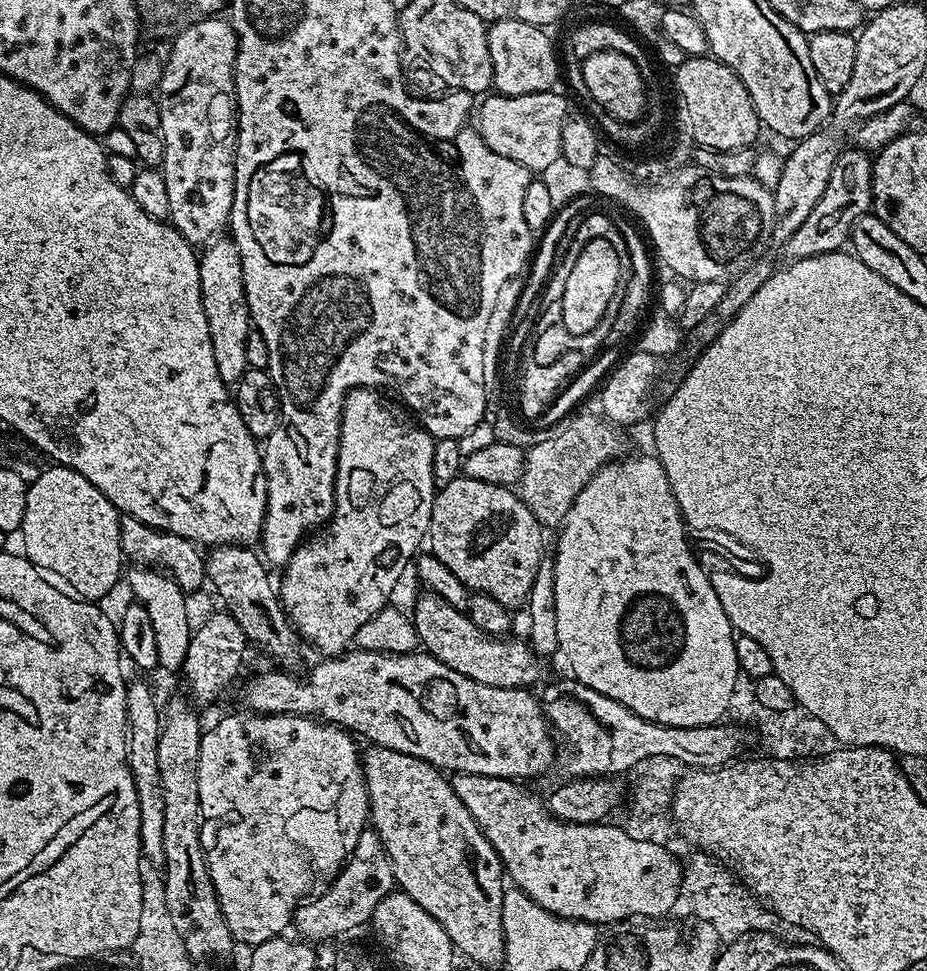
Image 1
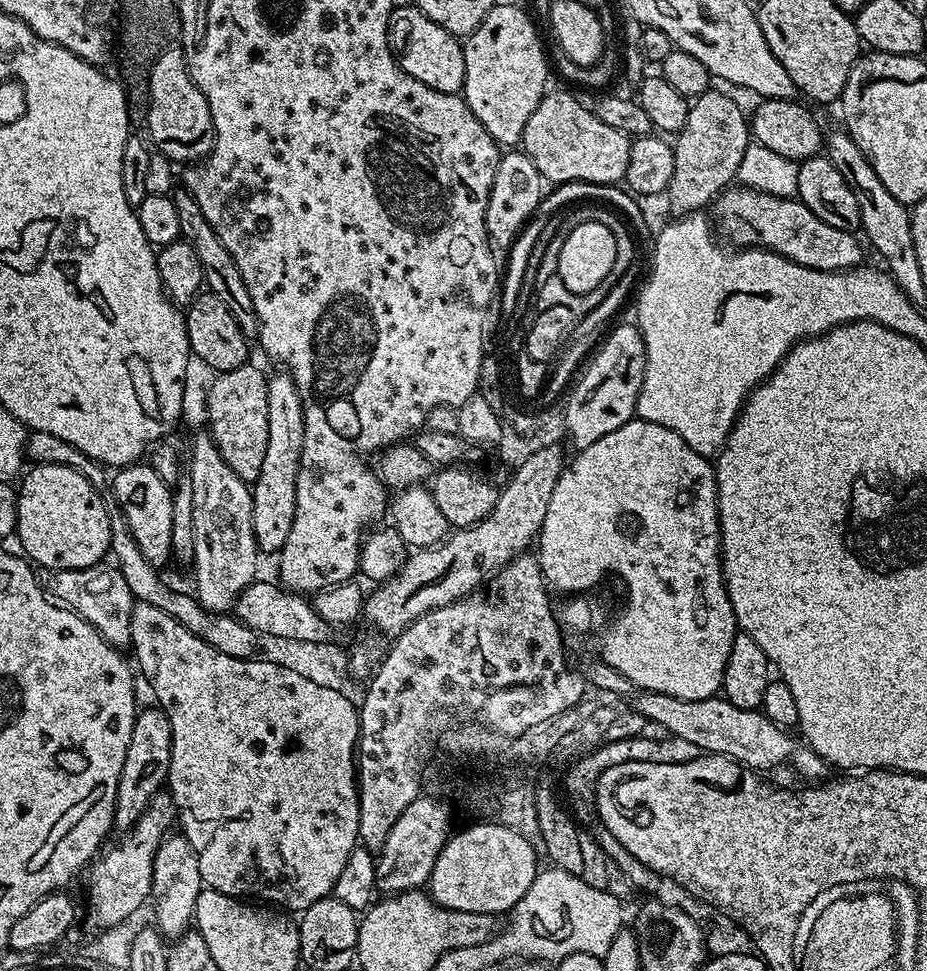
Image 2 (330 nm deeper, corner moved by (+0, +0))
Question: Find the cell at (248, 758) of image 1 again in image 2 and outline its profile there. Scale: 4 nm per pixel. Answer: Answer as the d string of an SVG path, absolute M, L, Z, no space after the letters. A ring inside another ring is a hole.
M136 600L132 606L130 614L130 638L132 639L131 647L136 648L136 660L138 672L145 676L146 679L152 680L152 692L156 695L155 703L164 709L164 713L170 718L170 730L172 731L172 753L170 754L170 770L166 781L167 791L170 793L172 801L176 803L176 811L178 813L178 824L181 824L182 835L192 844L193 850L196 851L198 868L201 871L204 888L212 888L214 891L220 891L224 895L230 895L237 898L247 898L249 901L258 902L256 900L265 900L265 905L277 904L277 909L287 910L300 914L304 909L310 907L314 902L324 897L333 895L336 883L338 882L338 874L342 874L343 868L346 867L346 858L350 858L350 854L358 846L360 835L358 834L358 794L359 788L356 787L356 754L358 751L358 741L360 738L360 713L355 707L348 708L348 704L344 700L336 700L341 698L342 692L338 689L320 686L316 682L312 682L310 678L303 676L298 670L288 670L285 666L275 665L263 658L230 658L230 654L222 654L222 650L214 650L214 646L210 646L202 638L198 638L194 634L190 634L190 630L186 630L186 626L182 626L182 622L178 622L174 618L170 618L170 614L166 614L166 610L158 610L158 606L150 606L150 602L142 602Z

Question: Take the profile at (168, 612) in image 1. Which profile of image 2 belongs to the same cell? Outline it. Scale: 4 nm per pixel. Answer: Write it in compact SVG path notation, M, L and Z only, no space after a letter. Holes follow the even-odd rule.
M137 462L121 468L111 477L110 489L116 495L115 507L126 518L138 550L146 557L146 562L162 566L172 553L172 531L174 530L174 506L172 505L172 488L158 478L151 463Z

